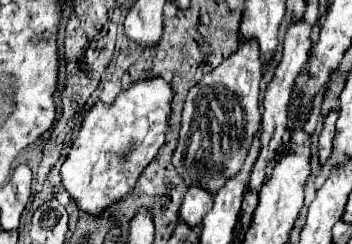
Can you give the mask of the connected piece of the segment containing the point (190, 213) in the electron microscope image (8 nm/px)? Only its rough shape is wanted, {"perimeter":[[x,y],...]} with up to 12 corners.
{"perimeter":[[190,187],[180,207],[186,225],[196,227],[210,211],[212,195]]}

